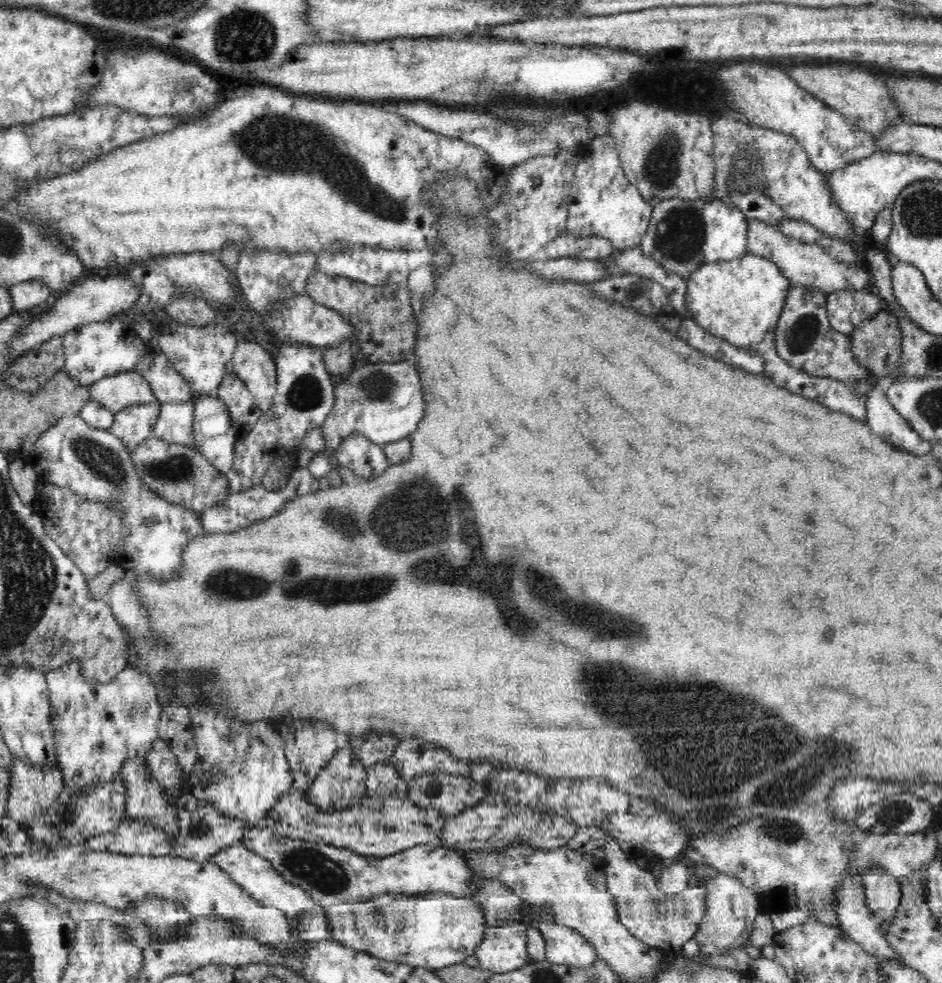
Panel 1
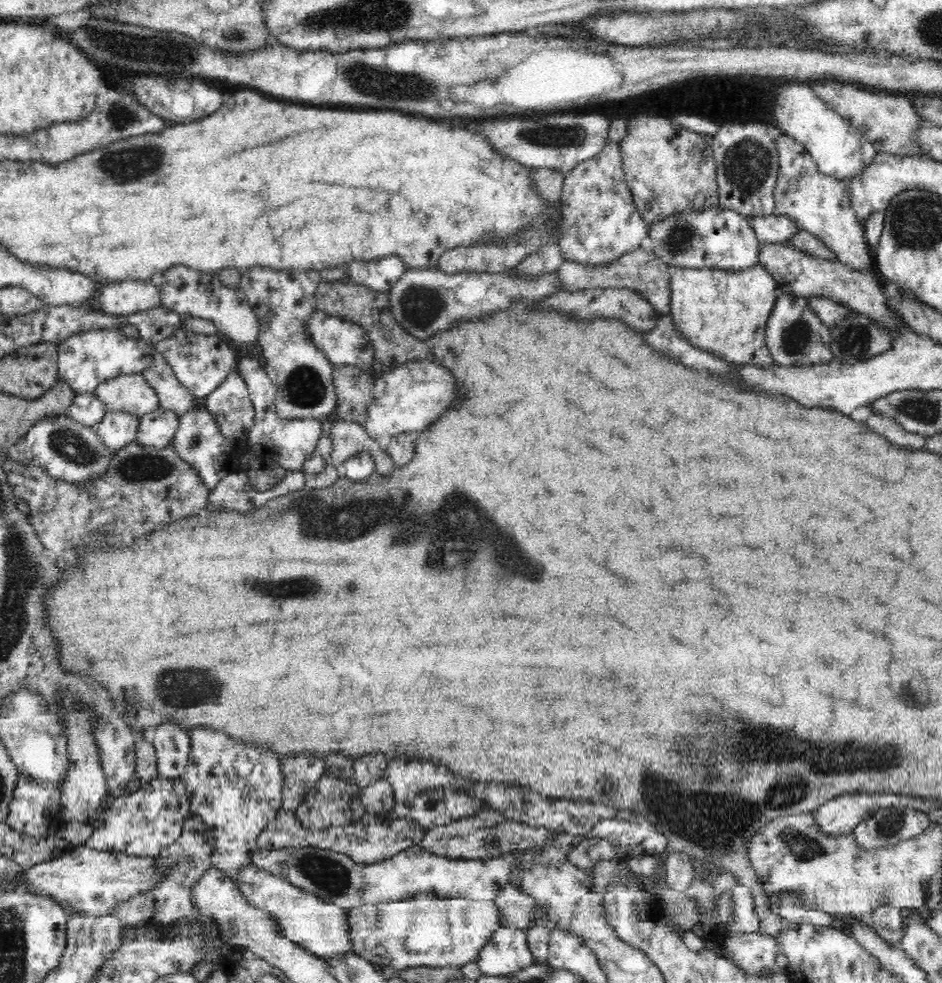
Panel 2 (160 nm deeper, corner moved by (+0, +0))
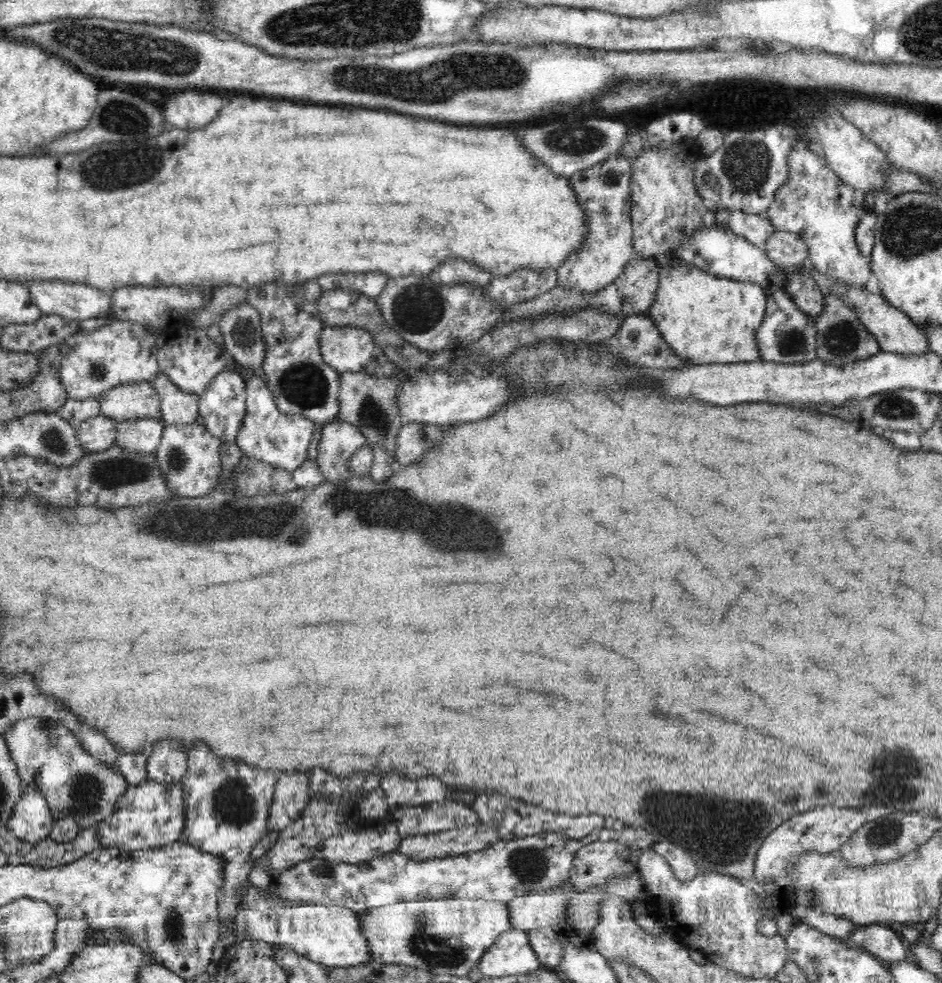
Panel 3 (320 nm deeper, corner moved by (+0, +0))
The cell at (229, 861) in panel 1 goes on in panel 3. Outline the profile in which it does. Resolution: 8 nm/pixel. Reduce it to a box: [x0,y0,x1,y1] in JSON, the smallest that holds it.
[235,884,369,967]

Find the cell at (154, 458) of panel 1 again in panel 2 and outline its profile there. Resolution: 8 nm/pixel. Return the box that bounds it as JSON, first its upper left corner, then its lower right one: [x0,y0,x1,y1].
[2,444,211,568]

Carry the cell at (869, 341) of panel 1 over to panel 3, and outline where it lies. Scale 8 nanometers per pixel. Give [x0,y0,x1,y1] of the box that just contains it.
[816,296,880,365]

